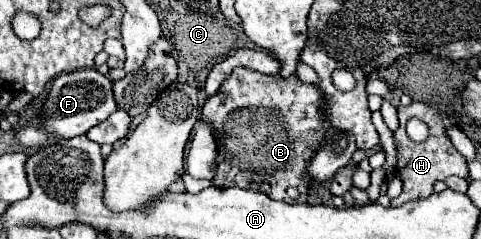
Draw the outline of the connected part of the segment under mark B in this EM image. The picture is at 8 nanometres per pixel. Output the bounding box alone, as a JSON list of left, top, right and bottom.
[201,68,327,204]

